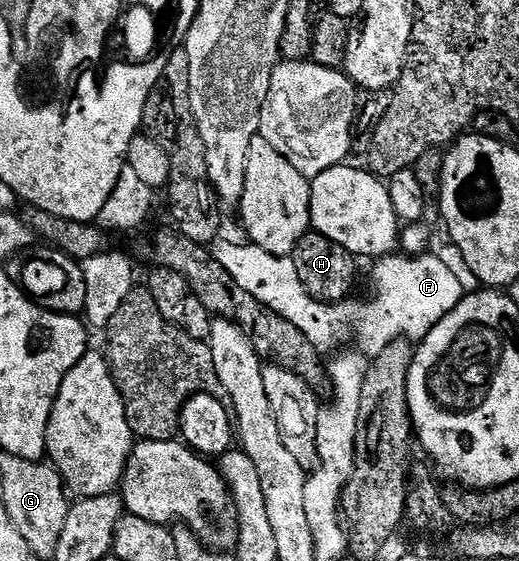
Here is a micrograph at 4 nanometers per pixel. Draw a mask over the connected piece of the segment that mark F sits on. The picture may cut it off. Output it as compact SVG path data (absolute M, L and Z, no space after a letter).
M218 240L212 243L213 258L227 268L231 280L235 280L243 292L251 292L255 300L283 316L283 320L291 320L291 324L295 324L295 328L299 328L299 332L303 332L303 336L307 336L319 351L329 352L340 347L340 342L352 334L357 337L356 345L369 356L383 352L383 348L397 338L426 338L431 328L439 324L447 312L454 310L467 293L466 287L461 287L456 272L443 259L436 258L433 252L426 252L380 259L373 270L373 295L366 302L320 302L310 296L307 288L303 288L292 257L280 258L263 252L263 248L242 242Z

